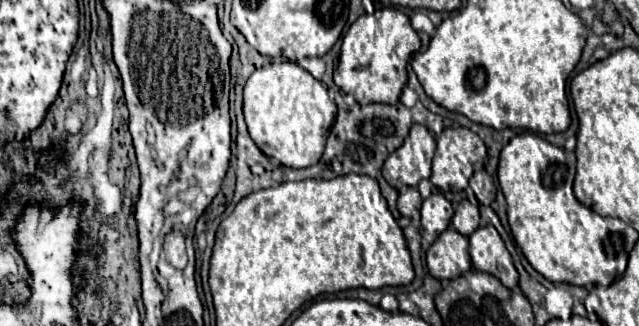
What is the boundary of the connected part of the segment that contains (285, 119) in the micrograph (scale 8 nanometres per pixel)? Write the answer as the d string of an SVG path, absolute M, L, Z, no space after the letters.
M281 60L255 70L243 90L243 114L251 138L259 150L283 166L315 166L325 150L329 128L335 120L337 106L327 90L301 66Z

